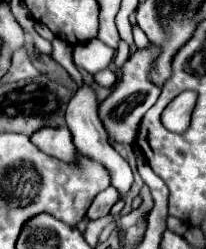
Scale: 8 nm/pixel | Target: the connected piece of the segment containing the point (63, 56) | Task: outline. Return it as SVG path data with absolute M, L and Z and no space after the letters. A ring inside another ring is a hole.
M55 37L52 43L52 57L60 64L80 87L83 78L72 60L72 47L62 39Z

